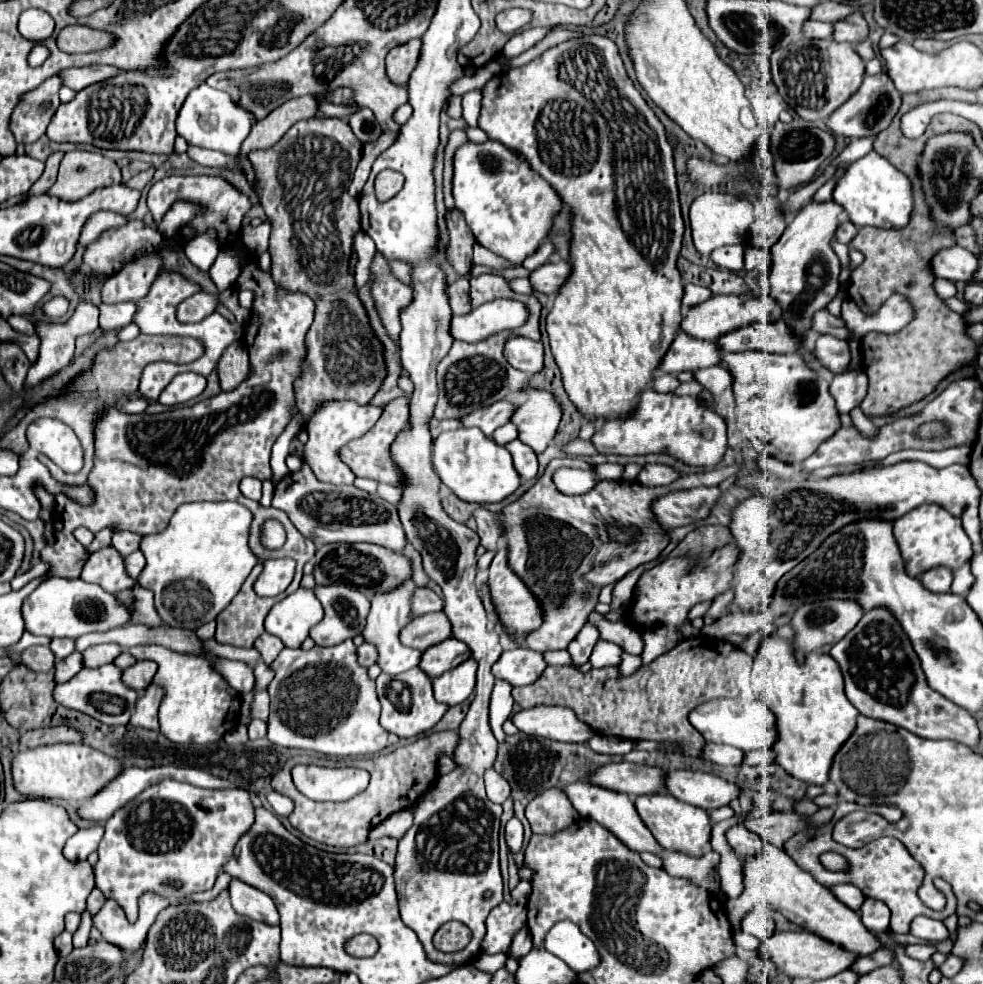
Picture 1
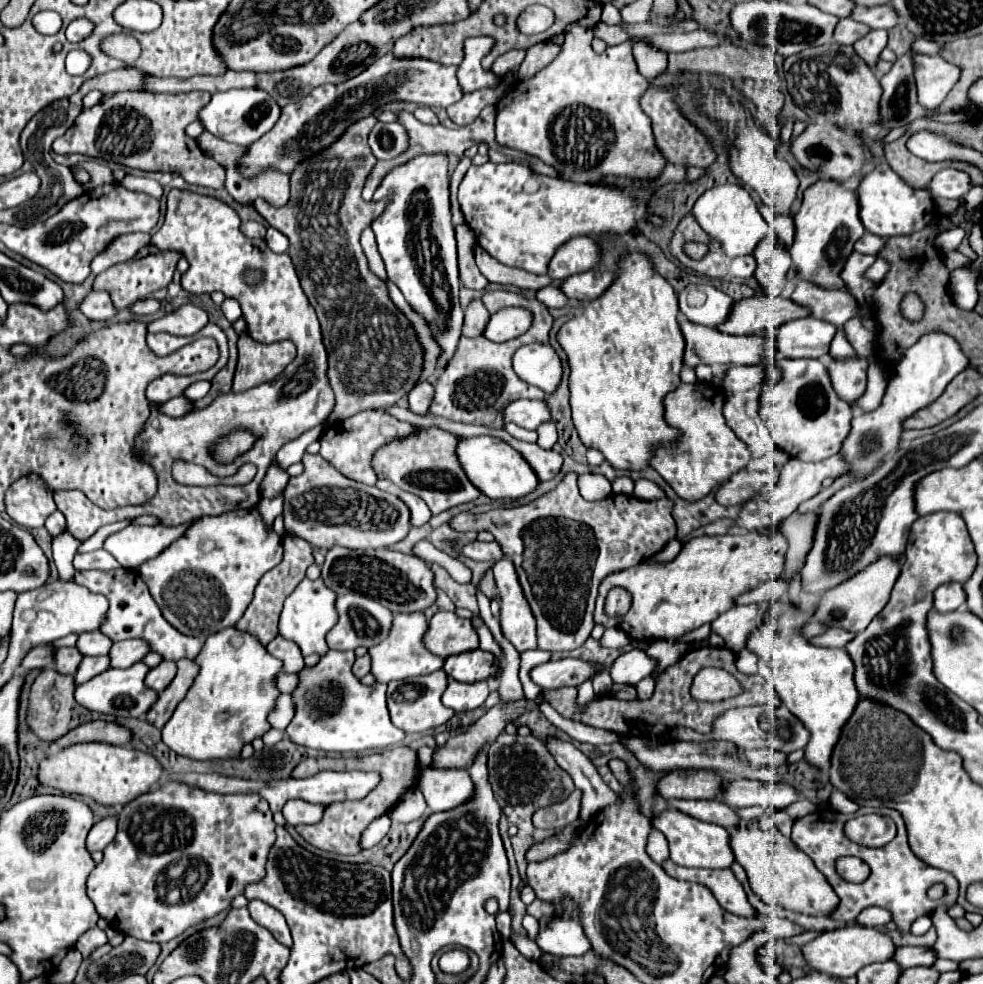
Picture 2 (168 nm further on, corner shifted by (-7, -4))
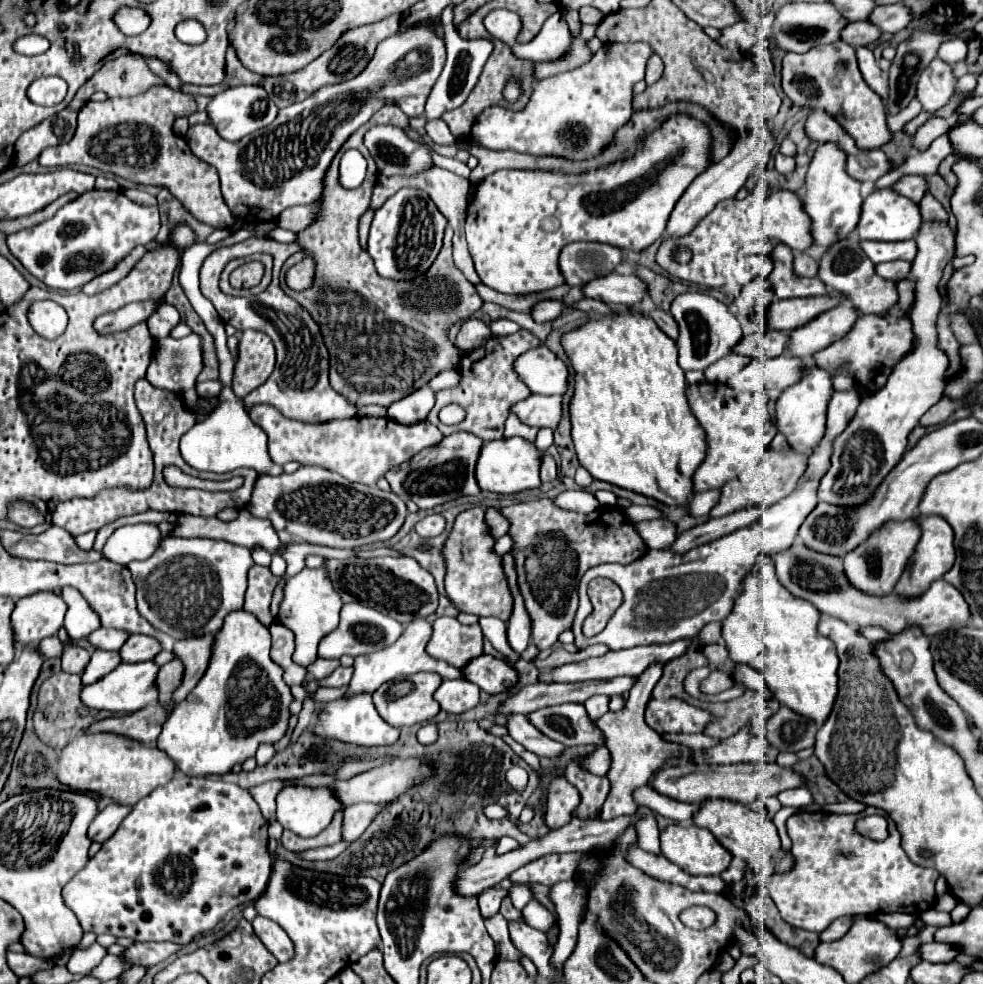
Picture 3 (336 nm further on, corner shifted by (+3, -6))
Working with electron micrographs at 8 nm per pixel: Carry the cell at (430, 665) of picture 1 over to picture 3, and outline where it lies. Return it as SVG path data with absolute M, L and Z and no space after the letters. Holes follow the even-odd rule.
M487 654L471 660L471 664L465 664L461 672L463 672L463 678L477 684L481 690L489 694L505 692L517 682L517 672L513 666L509 666L501 658L487 656Z

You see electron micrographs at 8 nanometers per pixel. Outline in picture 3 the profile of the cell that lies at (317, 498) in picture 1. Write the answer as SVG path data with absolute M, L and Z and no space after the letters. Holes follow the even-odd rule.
M301 466L293 474L283 474L277 478L259 476L253 488L253 496L245 508L257 518L267 518L275 526L275 530L287 530L301 542L331 548L361 548L373 542L385 542L399 532L407 516L407 506L397 494L383 492L375 486L349 482L343 476L319 466Z

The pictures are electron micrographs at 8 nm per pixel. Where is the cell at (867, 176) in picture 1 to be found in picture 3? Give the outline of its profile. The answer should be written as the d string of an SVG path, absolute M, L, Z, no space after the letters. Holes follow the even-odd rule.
M875 188L863 202L857 234L861 240L895 242L895 240L915 238L915 232L919 230L919 226L921 226L921 216L919 216L919 206L915 202L911 202L901 194L895 194L893 188Z

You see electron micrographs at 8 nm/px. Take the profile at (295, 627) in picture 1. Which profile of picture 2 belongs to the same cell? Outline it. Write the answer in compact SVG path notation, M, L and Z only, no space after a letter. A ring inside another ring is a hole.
M305 578L285 600L285 608L279 620L279 632L285 638L293 638L299 646L303 656L309 654L327 654L327 644L325 644L325 634L337 624L337 610L335 610L335 600L337 594L325 586L323 578L317 580L309 580Z

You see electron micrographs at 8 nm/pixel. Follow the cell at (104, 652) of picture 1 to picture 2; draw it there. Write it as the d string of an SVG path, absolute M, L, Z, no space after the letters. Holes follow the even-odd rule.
M141 638L115 642L113 650L109 652L113 668L129 668L129 666L141 662L147 654L149 654L149 644L147 644L147 640L141 640Z

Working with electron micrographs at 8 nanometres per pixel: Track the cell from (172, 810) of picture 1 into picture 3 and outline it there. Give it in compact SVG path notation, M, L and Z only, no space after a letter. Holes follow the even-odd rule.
M175 772L173 780L169 780L163 788L155 788L149 796L139 800L123 824L119 824L117 832L101 844L101 850L85 864L83 870L79 870L77 876L71 878L71 882L63 888L63 898L65 904L75 912L79 918L81 926L85 932L95 932L95 934L113 934L115 938L131 938L135 942L175 942L175 944L189 944L195 936L211 930L219 918L223 918L229 910L241 904L249 904L255 900L267 886L271 872L271 858L267 852L267 820L261 816L261 810L253 796L239 788L237 784L221 782L221 780L211 780L211 778L193 778L193 776L183 776L183 772Z

